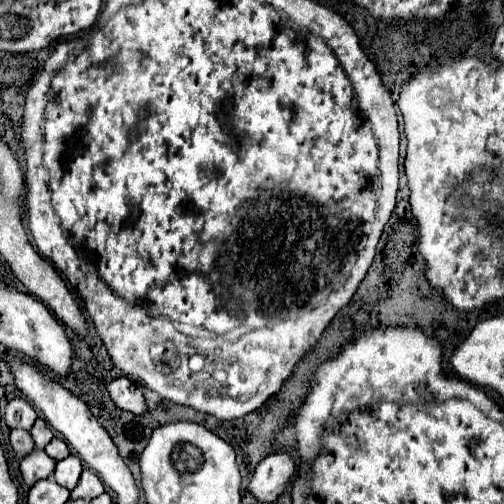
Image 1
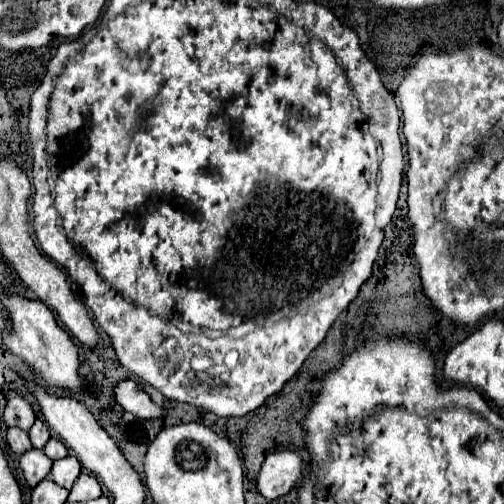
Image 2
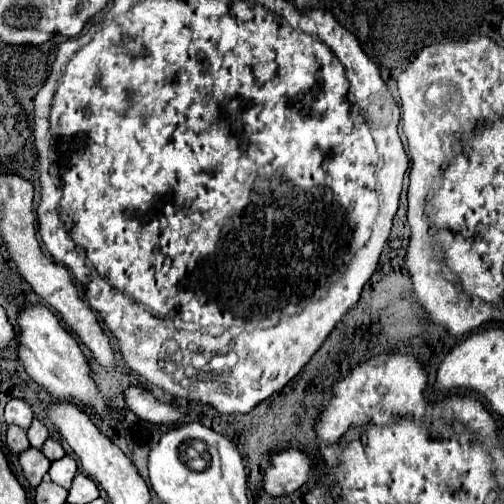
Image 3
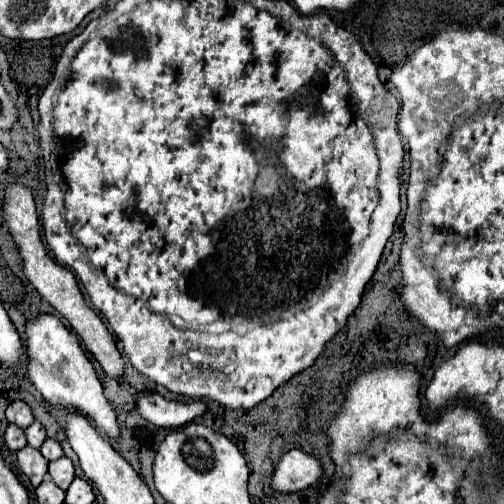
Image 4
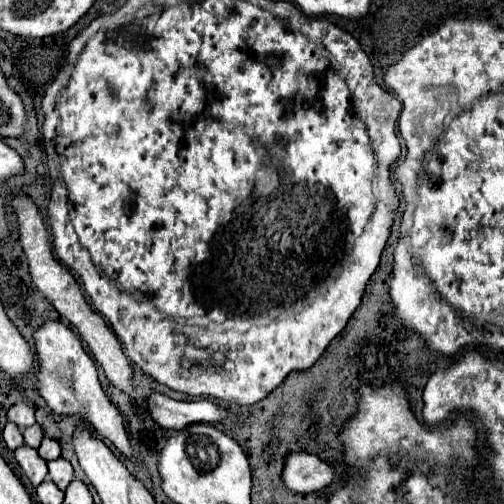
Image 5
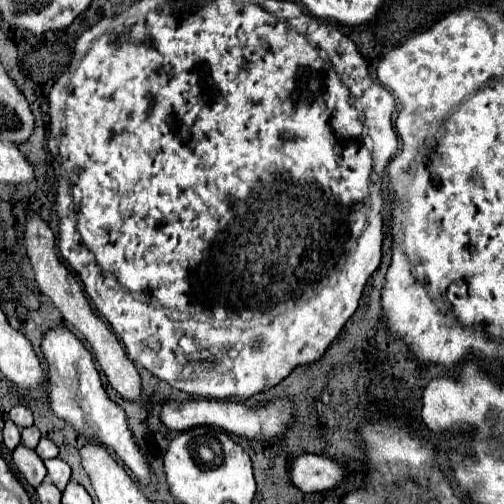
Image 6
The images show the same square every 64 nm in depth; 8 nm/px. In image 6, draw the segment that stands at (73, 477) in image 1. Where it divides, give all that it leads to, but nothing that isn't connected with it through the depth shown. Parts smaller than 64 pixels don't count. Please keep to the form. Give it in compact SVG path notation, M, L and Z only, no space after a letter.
M52 458L52 460L46 460L44 462L46 468L48 468L48 478L50 482L58 488L58 490L64 490L68 480L70 480L70 466L60 460L60 458Z

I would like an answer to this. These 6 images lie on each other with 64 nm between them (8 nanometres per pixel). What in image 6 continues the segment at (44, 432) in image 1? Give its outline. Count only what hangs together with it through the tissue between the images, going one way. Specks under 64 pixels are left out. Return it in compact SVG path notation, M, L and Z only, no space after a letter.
M28 426L22 430L22 442L28 446L28 448L36 448L38 446L38 440L40 440L40 432L36 426Z

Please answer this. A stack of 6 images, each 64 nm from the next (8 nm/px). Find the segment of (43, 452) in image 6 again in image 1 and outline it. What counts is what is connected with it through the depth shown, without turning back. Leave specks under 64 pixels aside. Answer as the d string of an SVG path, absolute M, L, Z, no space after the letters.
M54 438L54 440L48 442L48 446L46 446L46 454L48 454L50 458L54 458L54 460L62 460L62 458L66 458L70 452L68 452L68 446L66 446L64 440Z

